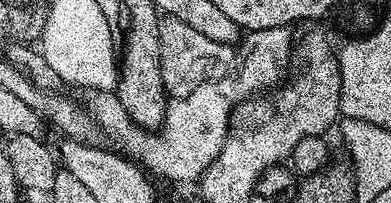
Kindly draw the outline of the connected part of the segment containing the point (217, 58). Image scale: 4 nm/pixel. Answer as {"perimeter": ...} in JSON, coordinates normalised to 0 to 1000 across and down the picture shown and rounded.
{"perimeter":[[[414,84],[407,118],[407,315],[417,355],[425,468],[435,488],[476,483],[532,404],[555,404],[563,384],[586,379],[601,325],[596,241],[588,217],[529,197],[529,177],[468,118],[468,99]]]}

